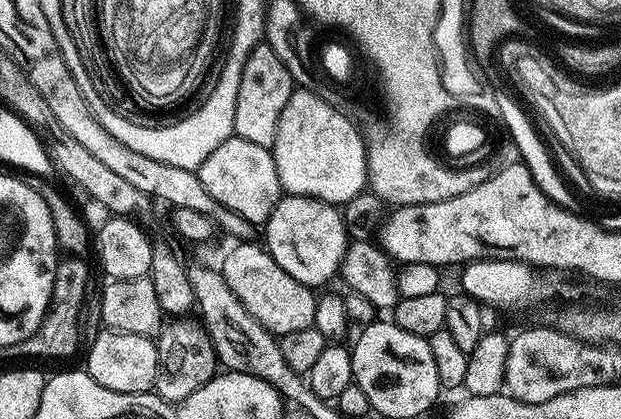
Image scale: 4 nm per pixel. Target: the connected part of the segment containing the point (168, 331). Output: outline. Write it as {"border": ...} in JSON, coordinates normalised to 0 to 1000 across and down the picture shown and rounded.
{"border":[[[303,764],[272,766],[250,809],[258,883],[251,890],[248,931],[271,959],[296,959],[300,945],[320,940],[322,928],[351,890],[348,833],[329,778],[316,764],[296,766]]]}

